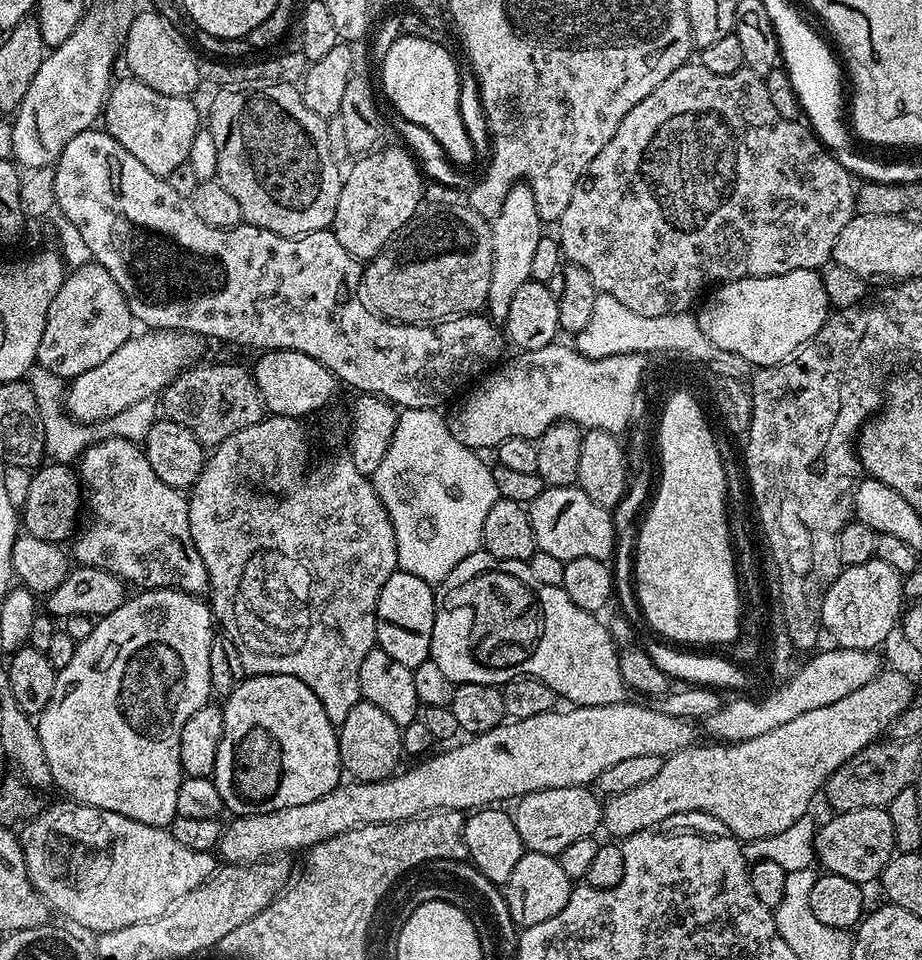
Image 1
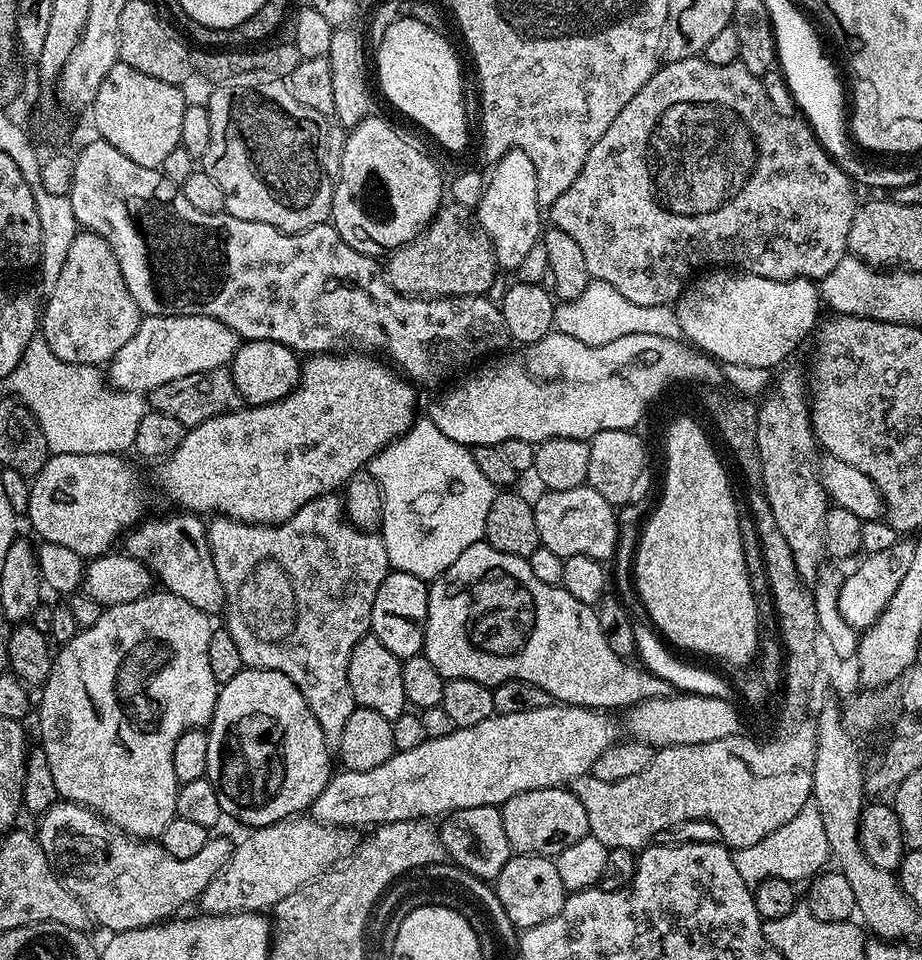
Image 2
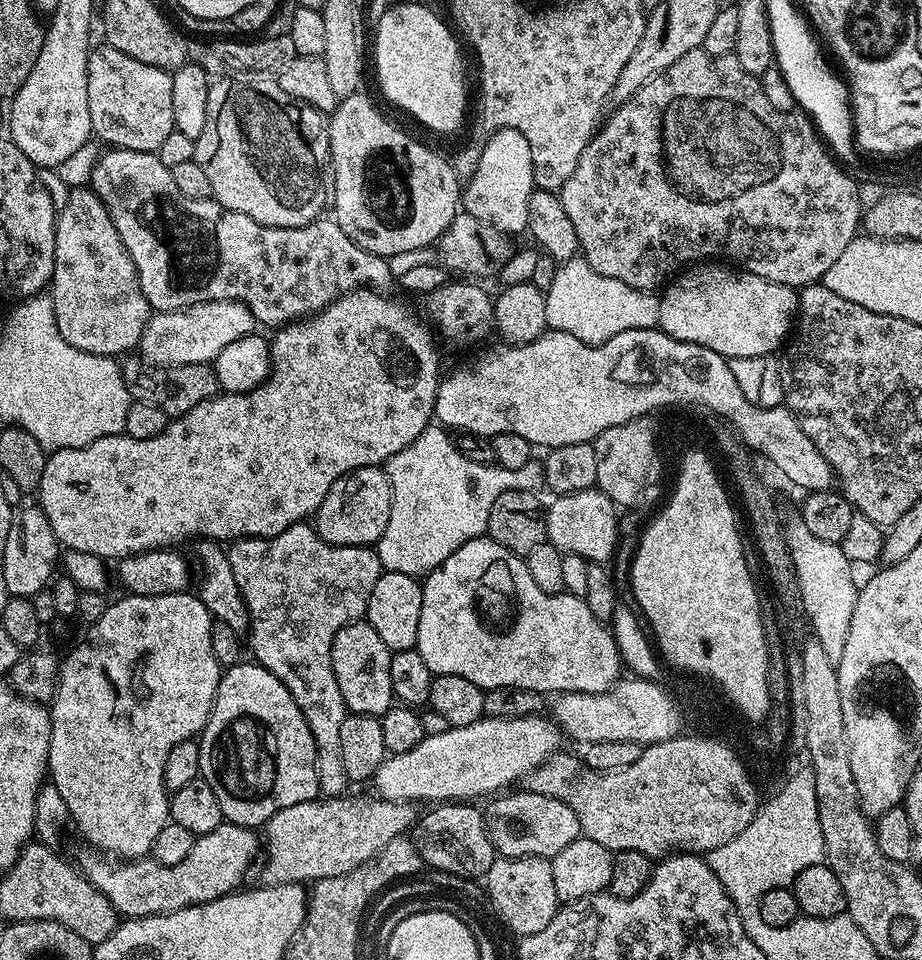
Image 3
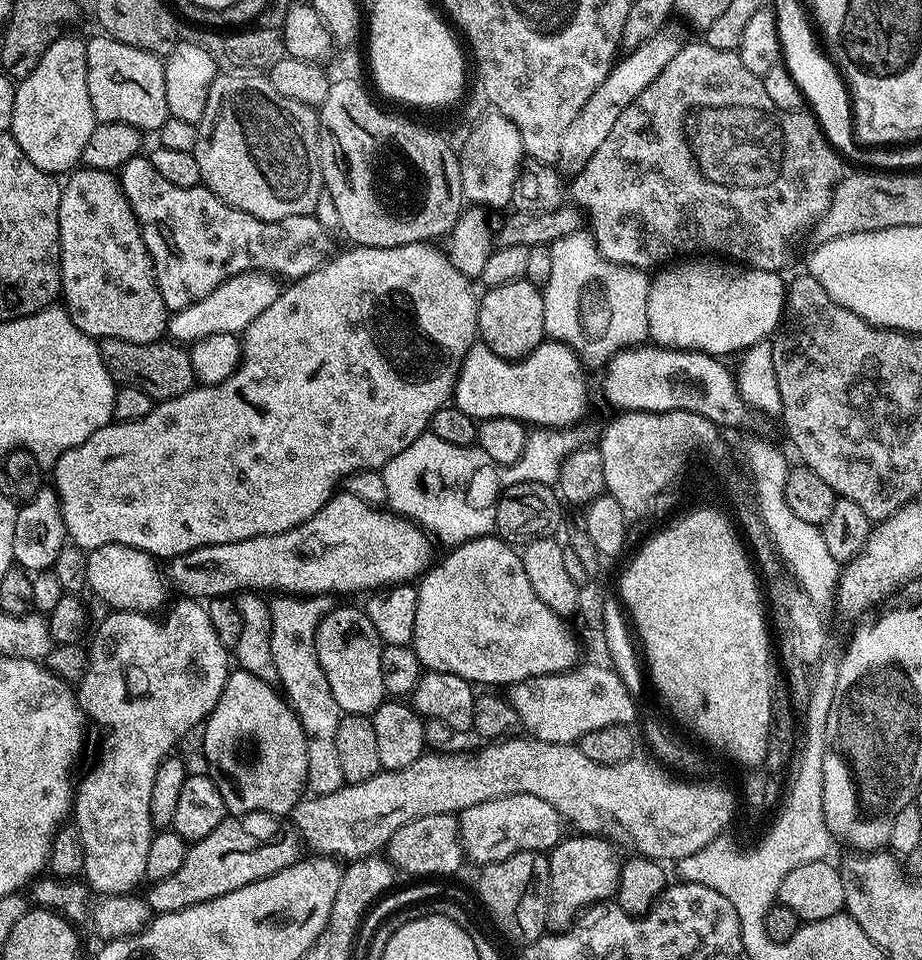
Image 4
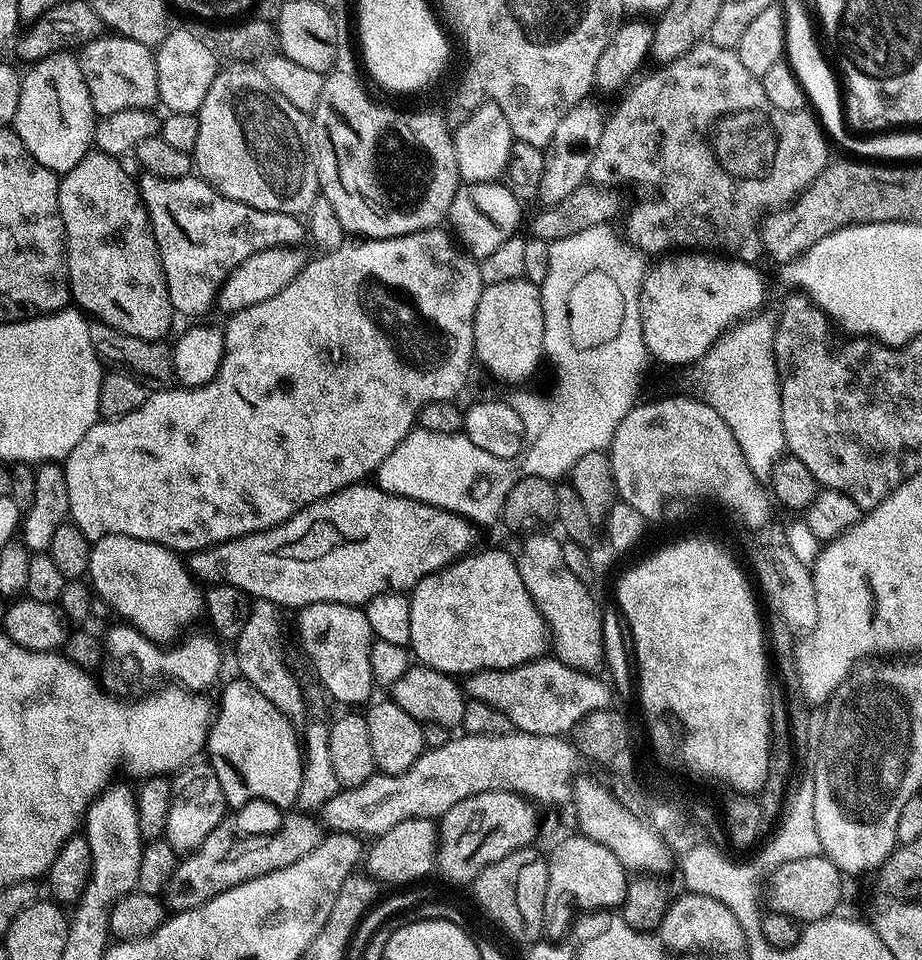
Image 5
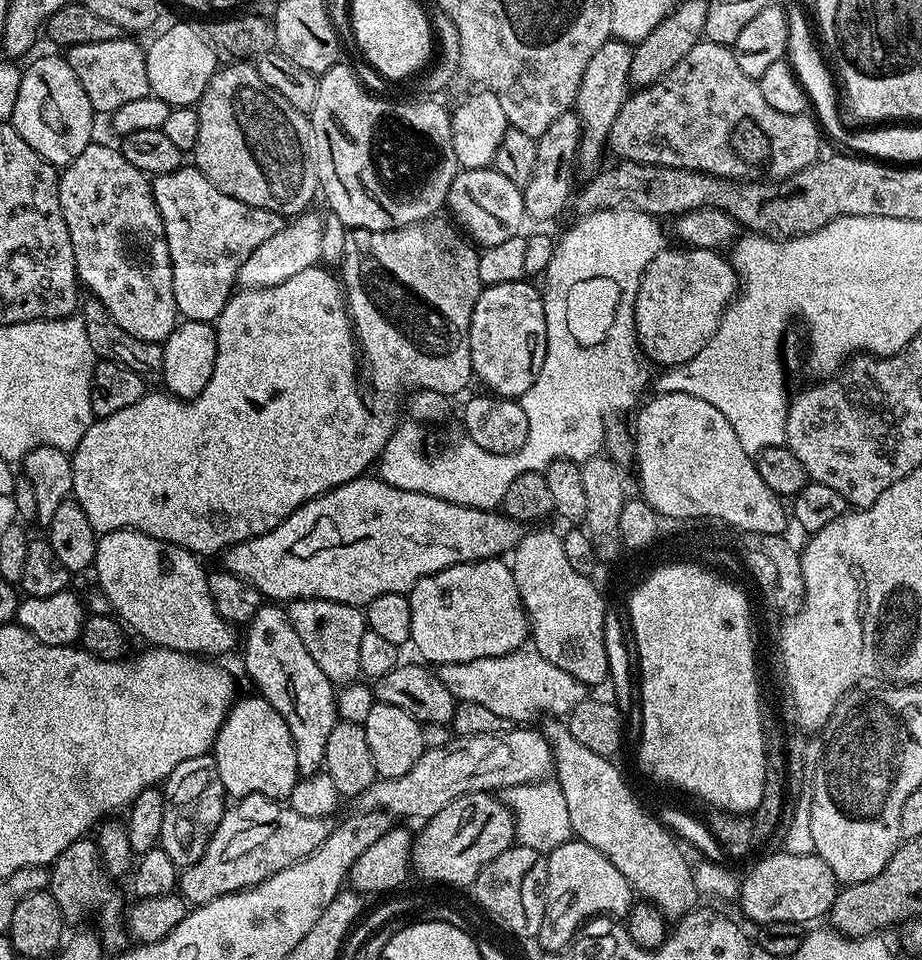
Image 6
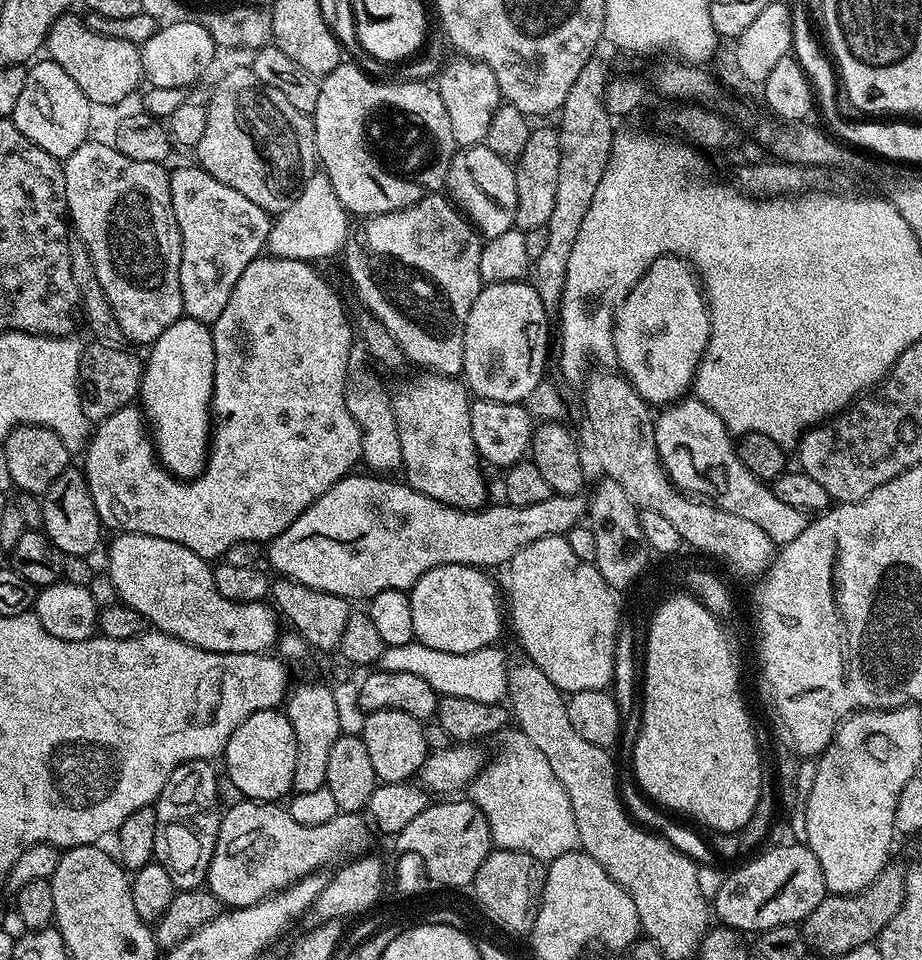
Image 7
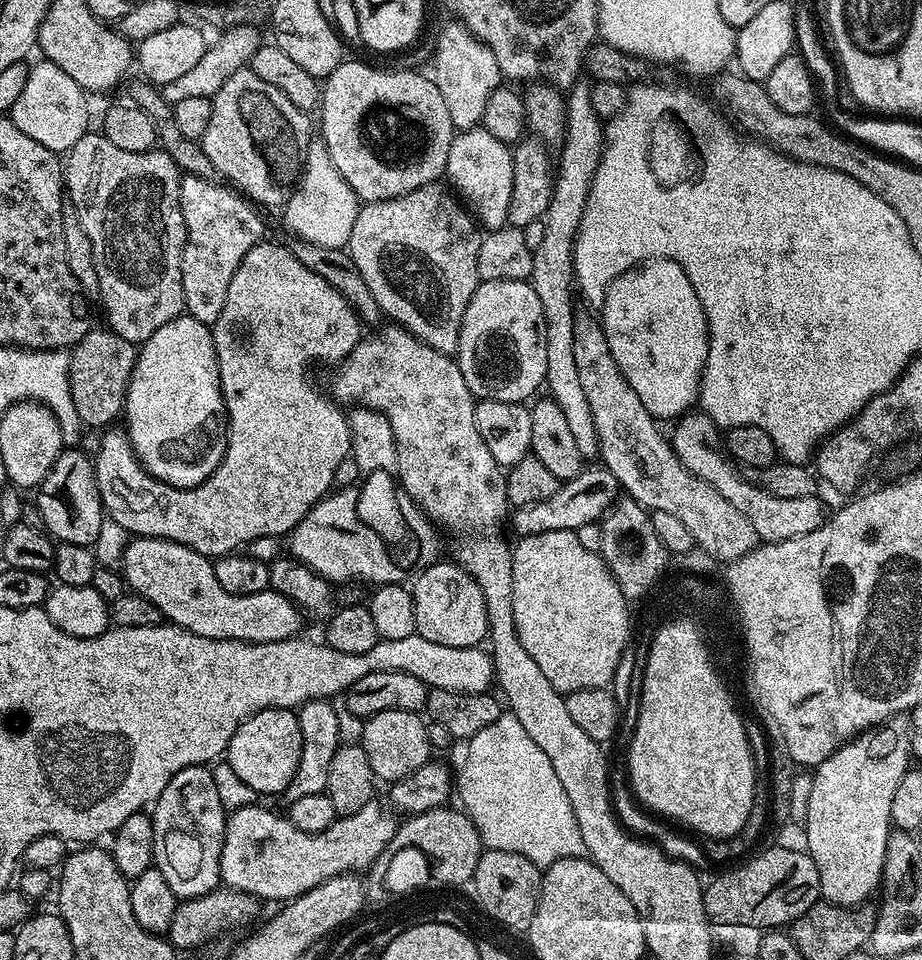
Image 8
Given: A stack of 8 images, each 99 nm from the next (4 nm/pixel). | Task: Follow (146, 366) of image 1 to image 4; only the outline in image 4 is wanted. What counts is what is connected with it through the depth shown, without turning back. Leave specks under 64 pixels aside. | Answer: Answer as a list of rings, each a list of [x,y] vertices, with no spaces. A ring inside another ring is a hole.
[[[250,271],[232,276],[210,294],[206,294],[206,298],[172,312],[168,318],[167,335],[173,341],[188,346],[210,334],[243,333],[244,329],[250,326],[250,322],[254,322],[254,318],[262,314],[262,310],[268,309],[280,297],[281,287],[277,287],[275,283],[277,284],[275,279],[262,272]]]

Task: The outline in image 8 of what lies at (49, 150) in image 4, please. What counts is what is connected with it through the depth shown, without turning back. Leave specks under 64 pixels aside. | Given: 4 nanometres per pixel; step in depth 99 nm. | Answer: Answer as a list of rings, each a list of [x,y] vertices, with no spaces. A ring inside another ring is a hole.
[[[40,58],[38,62],[29,67],[26,86],[18,102],[14,102],[11,110],[11,118],[14,126],[22,130],[22,134],[30,134],[34,142],[42,142],[46,150],[57,154],[66,154],[89,131],[88,124],[88,100],[84,89],[65,74],[54,62]]]

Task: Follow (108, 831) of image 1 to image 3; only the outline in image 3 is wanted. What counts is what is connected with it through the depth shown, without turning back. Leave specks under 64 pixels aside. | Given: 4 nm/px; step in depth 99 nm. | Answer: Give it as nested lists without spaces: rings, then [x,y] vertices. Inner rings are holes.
[[[227,822],[219,824],[210,830],[210,834],[197,836],[190,854],[186,854],[178,866],[162,866],[151,858],[115,864],[107,855],[88,846],[77,854],[75,863],[84,877],[110,900],[121,917],[161,916],[214,902],[237,891],[256,856],[256,835],[251,828],[239,828]]]

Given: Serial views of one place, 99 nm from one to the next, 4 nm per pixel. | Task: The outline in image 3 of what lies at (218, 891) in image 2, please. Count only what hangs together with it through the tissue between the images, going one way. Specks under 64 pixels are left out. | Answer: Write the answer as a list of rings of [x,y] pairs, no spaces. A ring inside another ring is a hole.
[[[329,796],[286,806],[268,819],[268,857],[264,860],[265,885],[304,884],[334,878],[372,859],[396,836],[405,835],[417,819],[417,805],[402,800],[369,796]]]

